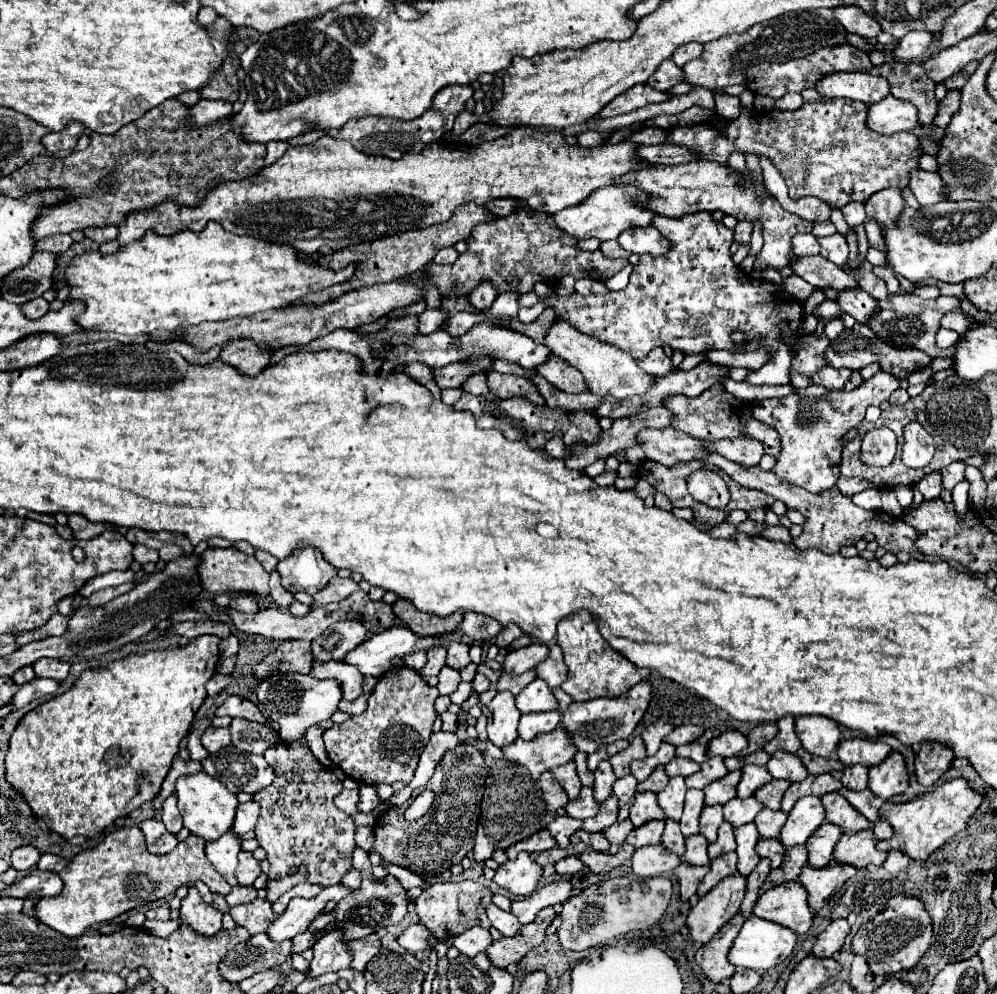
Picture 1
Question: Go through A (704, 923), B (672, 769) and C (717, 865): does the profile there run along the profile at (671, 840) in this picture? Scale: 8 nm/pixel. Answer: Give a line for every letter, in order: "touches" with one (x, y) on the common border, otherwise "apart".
A: apart
B: apart
C: apart

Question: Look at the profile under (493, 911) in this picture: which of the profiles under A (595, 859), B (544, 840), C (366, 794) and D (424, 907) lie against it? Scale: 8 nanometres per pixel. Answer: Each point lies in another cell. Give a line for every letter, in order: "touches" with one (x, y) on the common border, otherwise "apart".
A: apart
B: apart
C: apart
D: touches (487, 916)

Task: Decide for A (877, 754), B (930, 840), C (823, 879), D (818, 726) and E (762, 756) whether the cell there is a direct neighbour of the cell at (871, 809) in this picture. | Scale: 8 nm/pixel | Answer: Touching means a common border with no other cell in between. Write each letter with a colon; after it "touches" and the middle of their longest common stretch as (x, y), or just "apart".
A: apart
B: touches (881, 809)
C: apart
D: apart
E: apart

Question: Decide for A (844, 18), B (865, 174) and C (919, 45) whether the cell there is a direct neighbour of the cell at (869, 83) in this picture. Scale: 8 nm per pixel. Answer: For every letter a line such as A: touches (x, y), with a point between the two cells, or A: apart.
A: apart
B: touches (848, 98)
C: apart

